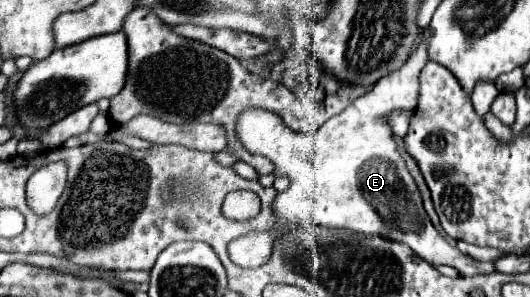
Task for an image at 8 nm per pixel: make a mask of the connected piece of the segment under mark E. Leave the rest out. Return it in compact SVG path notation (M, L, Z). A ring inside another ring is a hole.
M422 39L414 55L398 71L382 77L372 91L358 97L342 113L328 119L316 133L294 133L272 111L244 109L240 113L236 121L238 141L244 145L246 151L268 157L276 167L274 175L288 177L290 185L284 193L281 192L276 197L274 209L280 215L280 223L272 233L250 233L228 245L230 259L236 265L256 269L266 265L272 267L270 261L288 259L288 241L284 240L283 235L276 239L276 235L284 233L288 227L296 227L295 229L302 231L354 231L378 235L390 241L402 241L428 263L436 267L450 265L458 269L464 277L488 275L496 271L492 263L482 263L468 255L462 255L456 247L448 245L446 239L432 227L430 217L422 207L418 187L412 181L400 153L396 151L392 131L378 121L378 117L386 111L414 109L418 75L426 61L428 57ZM274 239L281 246L276 248Z

